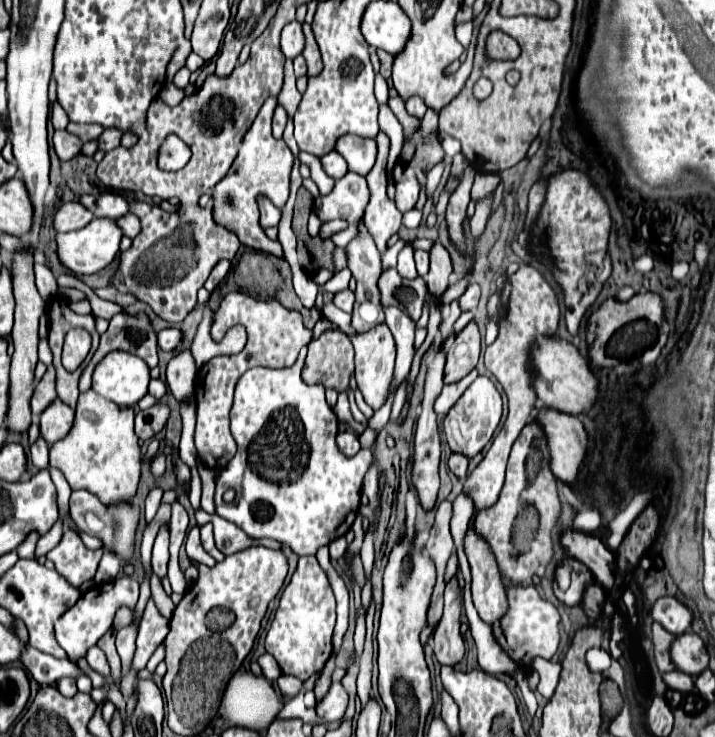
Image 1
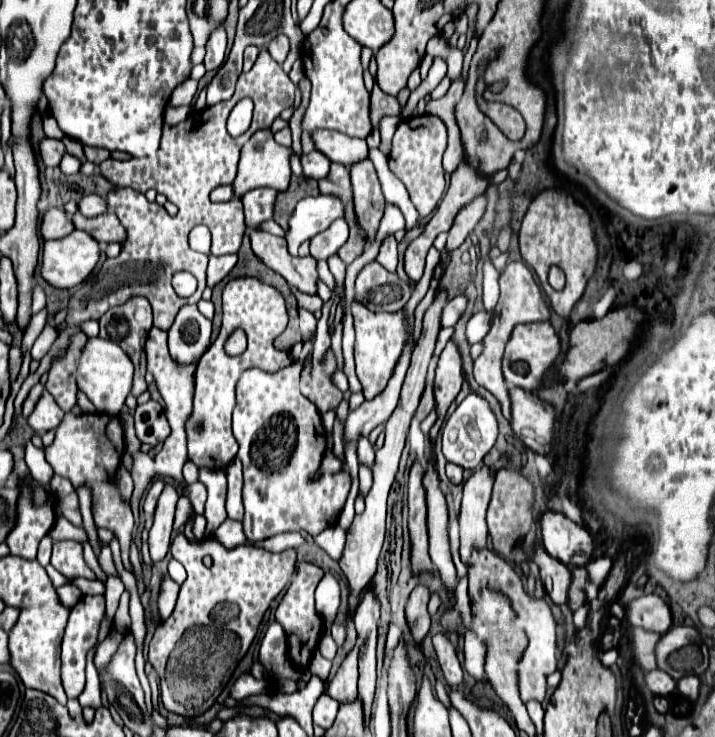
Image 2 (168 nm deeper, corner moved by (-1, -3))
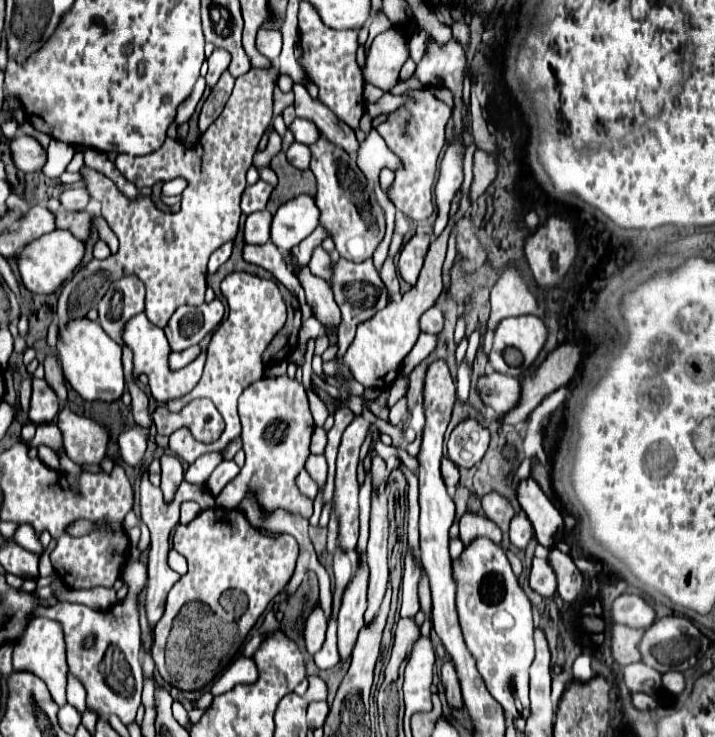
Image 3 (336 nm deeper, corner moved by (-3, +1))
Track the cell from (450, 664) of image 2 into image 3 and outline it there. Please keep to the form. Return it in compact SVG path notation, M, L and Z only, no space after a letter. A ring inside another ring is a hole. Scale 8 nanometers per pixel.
M446 662L444 668L442 668L442 686L444 686L444 692L446 692L448 706L454 708L454 710L460 710L462 708L460 682L458 682L458 676L456 676L456 670L454 670L452 662Z

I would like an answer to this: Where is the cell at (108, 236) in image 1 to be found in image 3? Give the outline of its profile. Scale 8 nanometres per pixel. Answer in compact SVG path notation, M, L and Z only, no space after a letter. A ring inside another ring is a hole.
M54 230L48 232L34 242L26 244L16 254L16 264L20 272L20 282L34 294L52 294L56 288L60 288L80 266L84 256L84 242L72 236L66 230Z

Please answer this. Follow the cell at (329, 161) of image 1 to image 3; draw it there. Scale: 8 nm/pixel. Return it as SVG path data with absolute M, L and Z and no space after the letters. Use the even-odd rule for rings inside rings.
M294 142L286 150L286 158L292 166L296 166L300 170L308 170L308 166L310 166L310 150L308 150L308 146L304 146L300 142Z

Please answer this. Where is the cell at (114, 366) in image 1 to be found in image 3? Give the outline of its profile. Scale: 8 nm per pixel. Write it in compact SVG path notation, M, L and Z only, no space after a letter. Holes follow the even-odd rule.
M88 318L70 320L64 330L58 328L58 358L66 382L84 398L84 400L102 400L114 402L120 400L124 392L124 372L122 372L122 348L114 342L100 324Z

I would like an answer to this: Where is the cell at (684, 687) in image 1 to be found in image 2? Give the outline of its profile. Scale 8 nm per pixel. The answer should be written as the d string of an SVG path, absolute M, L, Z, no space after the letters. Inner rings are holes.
M650 670L646 674L646 682L648 682L648 688L658 696L668 696L676 690L676 680L666 676L666 672L662 670Z

